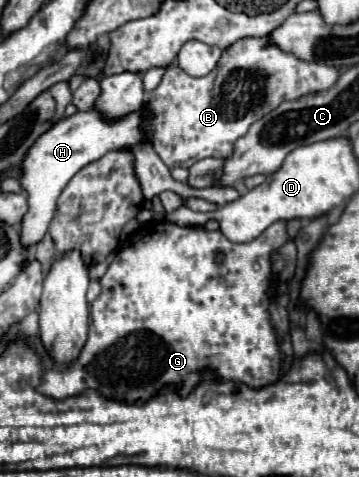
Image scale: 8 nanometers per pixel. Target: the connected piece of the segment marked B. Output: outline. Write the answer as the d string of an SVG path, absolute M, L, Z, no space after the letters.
M270 35L244 37L230 45L222 53L216 69L204 77L190 77L178 65L166 69L162 83L152 91L148 101L148 109L152 109L156 117L146 125L146 139L170 169L190 169L206 157L226 159L236 139L282 101L294 101L302 95L330 89L338 77L338 67L302 61L274 45Z

